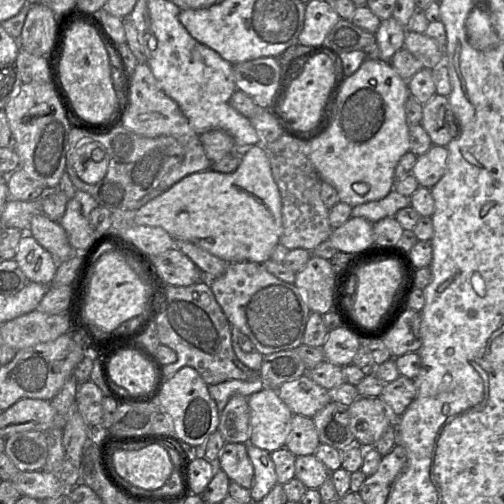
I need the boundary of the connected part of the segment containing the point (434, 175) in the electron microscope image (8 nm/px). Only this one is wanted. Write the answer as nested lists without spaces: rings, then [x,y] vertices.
[[[432,145],[427,152],[418,156],[411,173],[420,186],[432,188],[444,175],[447,164],[447,147]]]

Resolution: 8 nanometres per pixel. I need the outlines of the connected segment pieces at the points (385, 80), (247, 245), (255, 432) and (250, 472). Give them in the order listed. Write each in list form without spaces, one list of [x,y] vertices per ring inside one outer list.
[[[365,59],[344,83],[328,127],[308,143],[308,156],[312,164],[322,181],[335,187],[340,201],[355,207],[382,199],[394,189],[396,166],[401,157],[409,151],[409,123],[405,113],[409,96],[408,81],[399,75],[390,61],[382,59]]]
[[[257,144],[243,150],[245,153],[236,171],[220,173],[209,169],[182,178],[161,195],[136,210],[134,223],[161,227],[175,241],[192,242],[227,263],[253,262],[262,264],[269,260],[272,251],[279,244],[283,232],[281,195],[273,178],[264,145]]]
[[[265,387],[248,397],[252,445],[273,452],[285,447],[291,431],[292,411],[279,397],[277,389]]]
[[[225,443],[216,467],[222,469],[230,481],[250,490],[253,484],[254,468],[247,454],[247,444]]]

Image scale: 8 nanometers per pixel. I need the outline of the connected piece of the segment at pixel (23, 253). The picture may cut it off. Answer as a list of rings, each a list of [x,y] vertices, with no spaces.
[[[33,236],[21,238],[14,260],[30,282],[52,284],[58,262]]]

